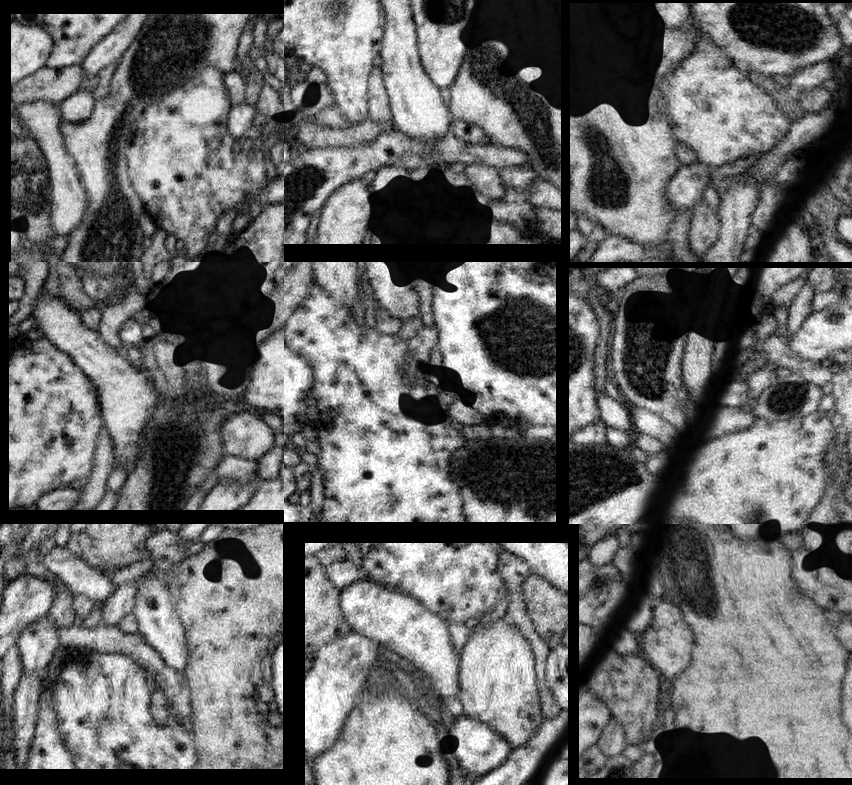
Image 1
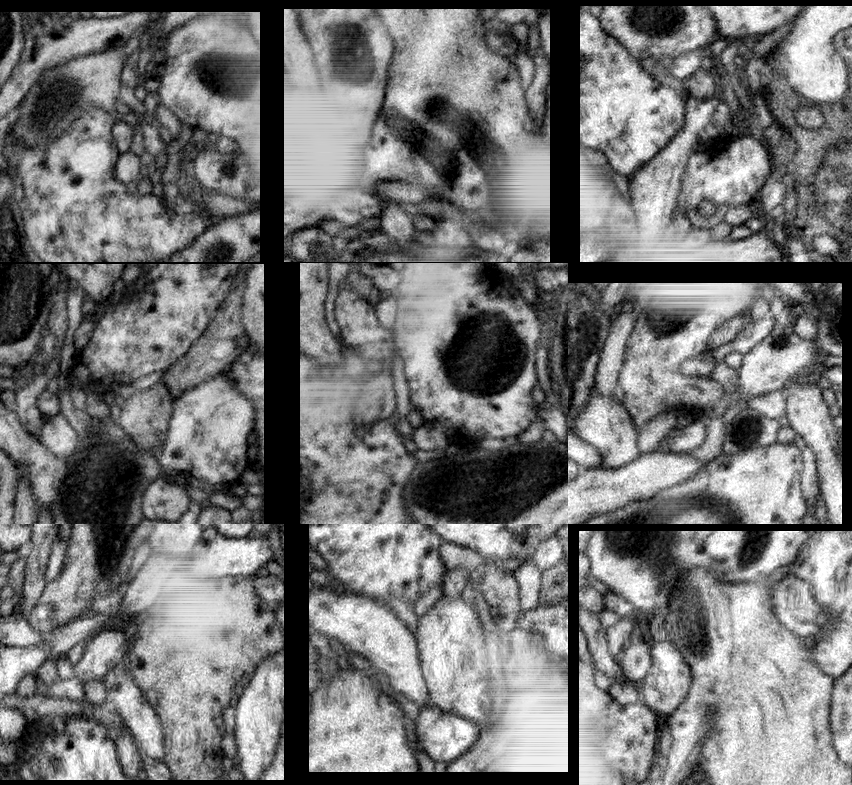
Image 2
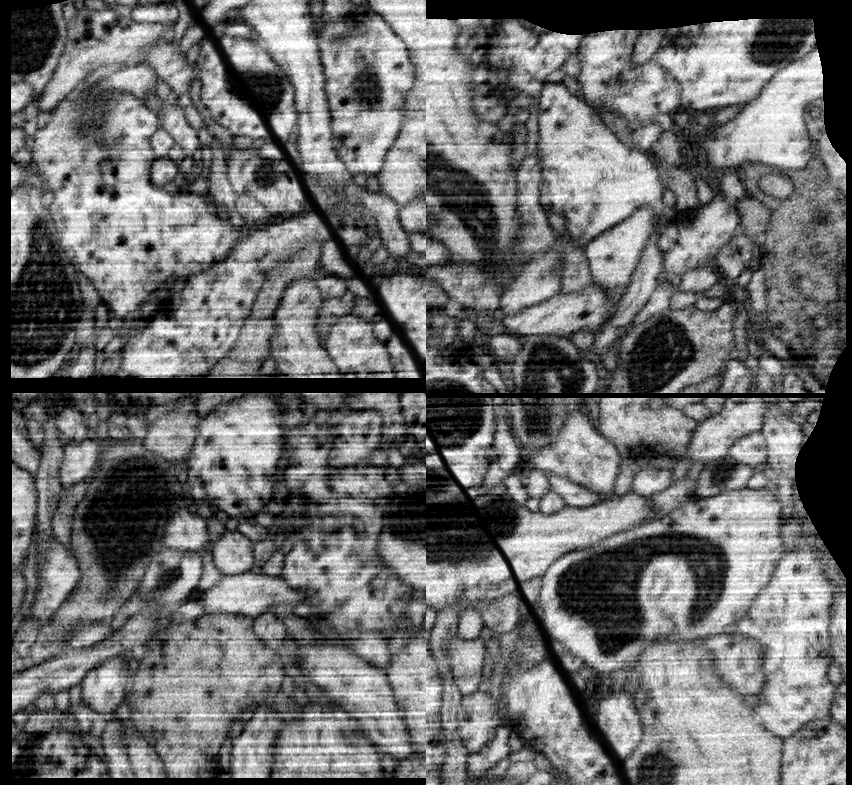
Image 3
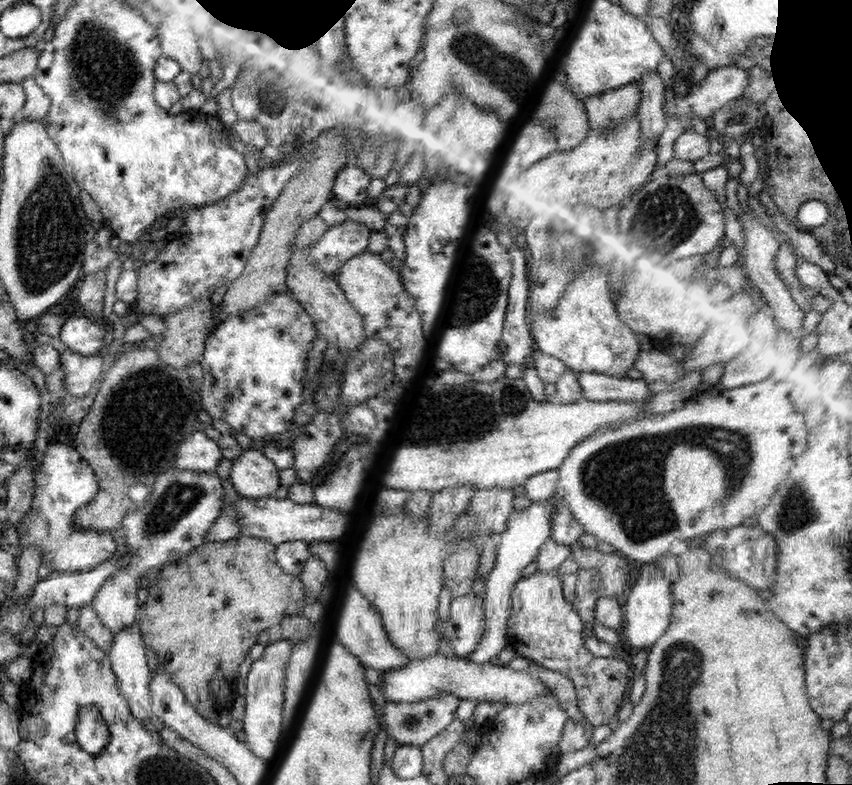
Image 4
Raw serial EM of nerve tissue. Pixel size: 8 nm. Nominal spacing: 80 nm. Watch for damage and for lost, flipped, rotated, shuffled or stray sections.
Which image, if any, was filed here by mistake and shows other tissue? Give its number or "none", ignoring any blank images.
none

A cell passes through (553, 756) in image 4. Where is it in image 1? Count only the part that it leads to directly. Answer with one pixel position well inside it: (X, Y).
(562, 781)

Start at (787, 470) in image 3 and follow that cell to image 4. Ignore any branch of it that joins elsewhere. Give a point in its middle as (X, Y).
(760, 252)

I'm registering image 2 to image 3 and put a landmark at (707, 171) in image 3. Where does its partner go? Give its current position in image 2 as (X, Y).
(740, 104)

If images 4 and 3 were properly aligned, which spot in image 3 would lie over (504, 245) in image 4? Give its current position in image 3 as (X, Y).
(492, 377)

